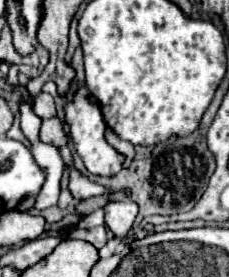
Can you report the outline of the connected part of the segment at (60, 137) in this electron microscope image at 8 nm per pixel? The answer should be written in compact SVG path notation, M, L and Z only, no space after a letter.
M57 116L49 118L49 120L43 120L43 124L41 124L41 140L47 142L47 144L55 144L59 148L67 144L67 134L63 132L63 124L61 124L61 120Z

